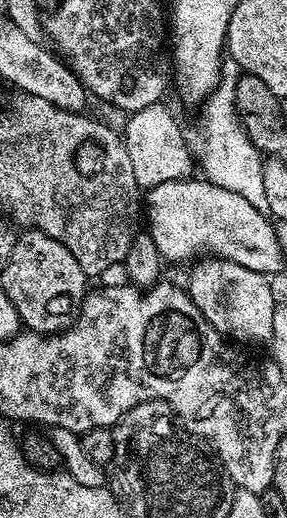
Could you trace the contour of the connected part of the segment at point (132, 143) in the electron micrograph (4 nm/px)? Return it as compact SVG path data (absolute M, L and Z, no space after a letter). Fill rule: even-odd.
M163 102L149 104L149 108L141 108L130 115L127 127L122 127L121 134L127 145L129 161L133 163L133 176L137 176L137 184L141 188L150 188L157 184L165 184L169 180L181 180L192 177L191 150L183 139L183 130L179 122L166 110Z

